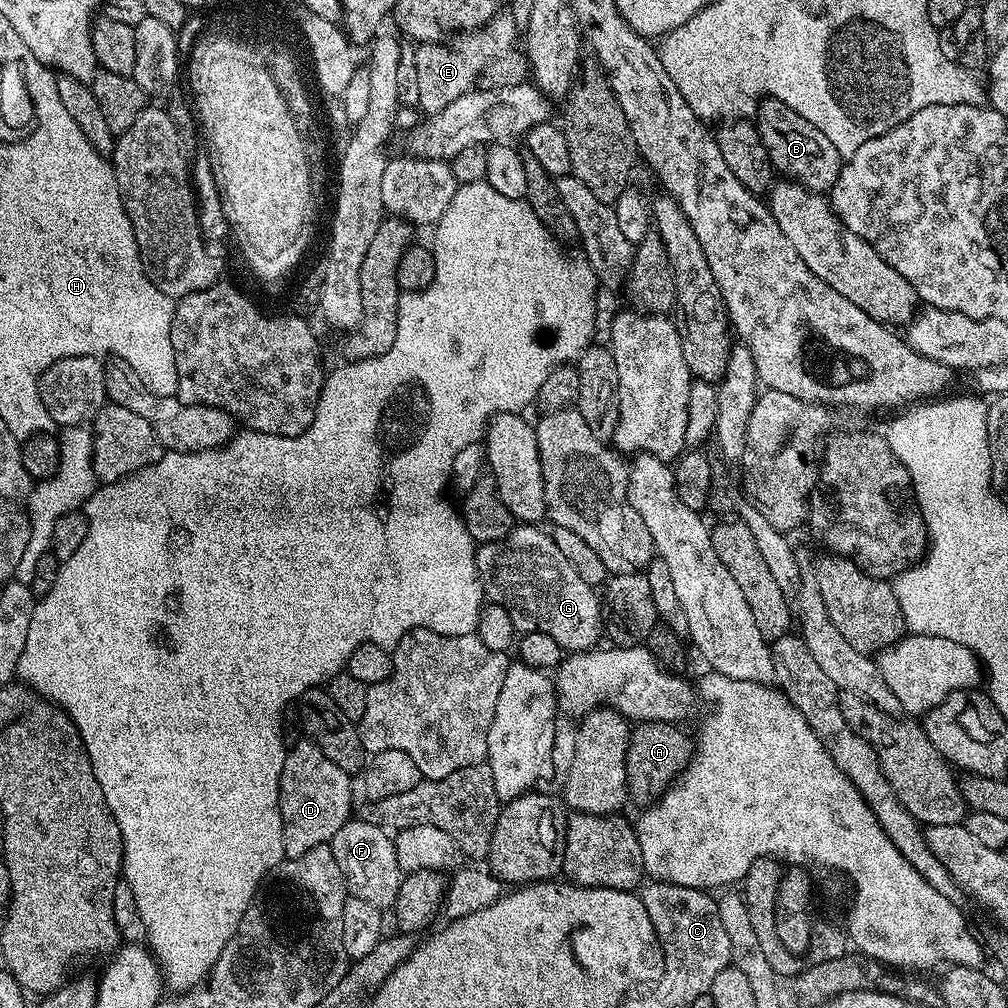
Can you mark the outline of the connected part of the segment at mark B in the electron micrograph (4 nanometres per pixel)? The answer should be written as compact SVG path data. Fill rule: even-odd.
M773 96L760 101L754 123L762 138L762 146L766 146L768 160L781 177L793 180L812 192L831 193L834 182L838 182L838 174L844 169L844 160L838 154L834 142L830 142L822 130L806 122L798 110L790 110L786 102L778 102L778 98Z

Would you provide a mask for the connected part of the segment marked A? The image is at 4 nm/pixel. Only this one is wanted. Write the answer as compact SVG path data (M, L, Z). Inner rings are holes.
M640 722L632 728L632 736L628 739L626 762L626 778L628 779L628 795L631 803L639 806L651 806L672 787L674 781L692 761L694 740L683 732L683 727L666 722Z

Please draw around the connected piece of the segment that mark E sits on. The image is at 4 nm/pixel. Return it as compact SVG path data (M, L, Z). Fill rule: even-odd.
M501 14L494 17L484 27L469 31L453 48L443 48L440 42L424 42L416 48L416 65L418 66L419 107L431 114L438 110L446 110L454 98L462 98L462 94L473 91L480 79L480 72L498 54L513 51L518 29L511 15Z

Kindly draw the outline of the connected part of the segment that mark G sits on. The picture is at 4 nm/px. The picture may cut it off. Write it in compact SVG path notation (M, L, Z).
M516 526L513 527L511 534L506 538L502 538L498 542L490 542L489 544L481 544L476 550L476 569L478 570L478 578L480 585L484 588L484 595L497 608L505 608L510 614L510 622L516 627L517 633L525 632L541 632L542 634L550 634L550 638L554 638L554 642L558 642L558 646L564 649L565 653L587 652L599 645L602 640L602 625L600 622L600 596L597 589L593 585L582 582L582 577L578 574L578 570L574 570L574 566L570 566L570 561L562 555L562 550L558 550L558 546L552 541L551 535L547 531L543 532L540 526Z

